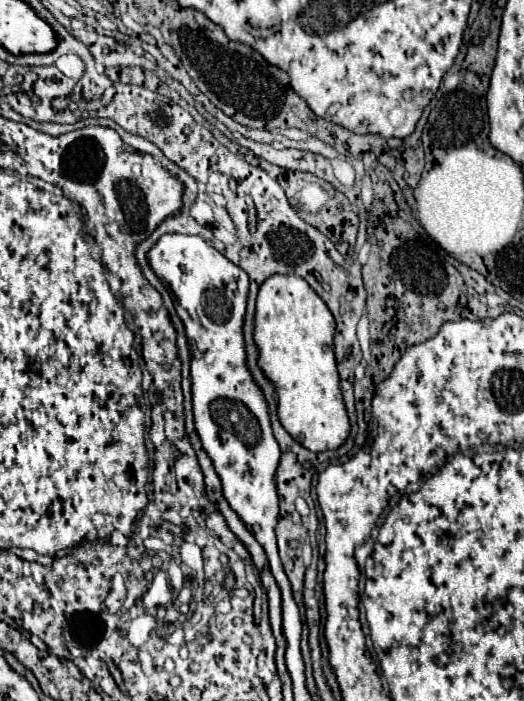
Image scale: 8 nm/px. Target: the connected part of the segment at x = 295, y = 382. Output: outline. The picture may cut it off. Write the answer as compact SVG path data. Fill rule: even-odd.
M275 274L263 282L255 312L259 366L277 388L277 412L283 428L311 452L335 450L351 432L339 386L333 336L335 318L331 310L301 276Z

